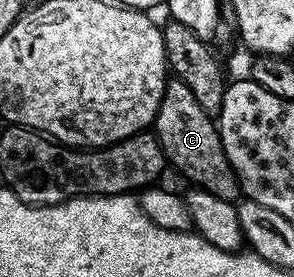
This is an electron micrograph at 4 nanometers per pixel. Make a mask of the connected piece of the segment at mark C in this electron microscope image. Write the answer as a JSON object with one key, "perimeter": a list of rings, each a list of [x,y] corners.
{"perimeter":[[[170,77],[166,81],[161,107],[155,119],[155,133],[168,165],[172,169],[174,166],[183,177],[190,178],[196,189],[206,190],[231,203],[236,203],[242,197],[237,173],[223,152],[216,121],[210,114],[203,112],[203,108],[199,108],[199,100],[195,100],[191,88],[187,88],[183,80]]]}

